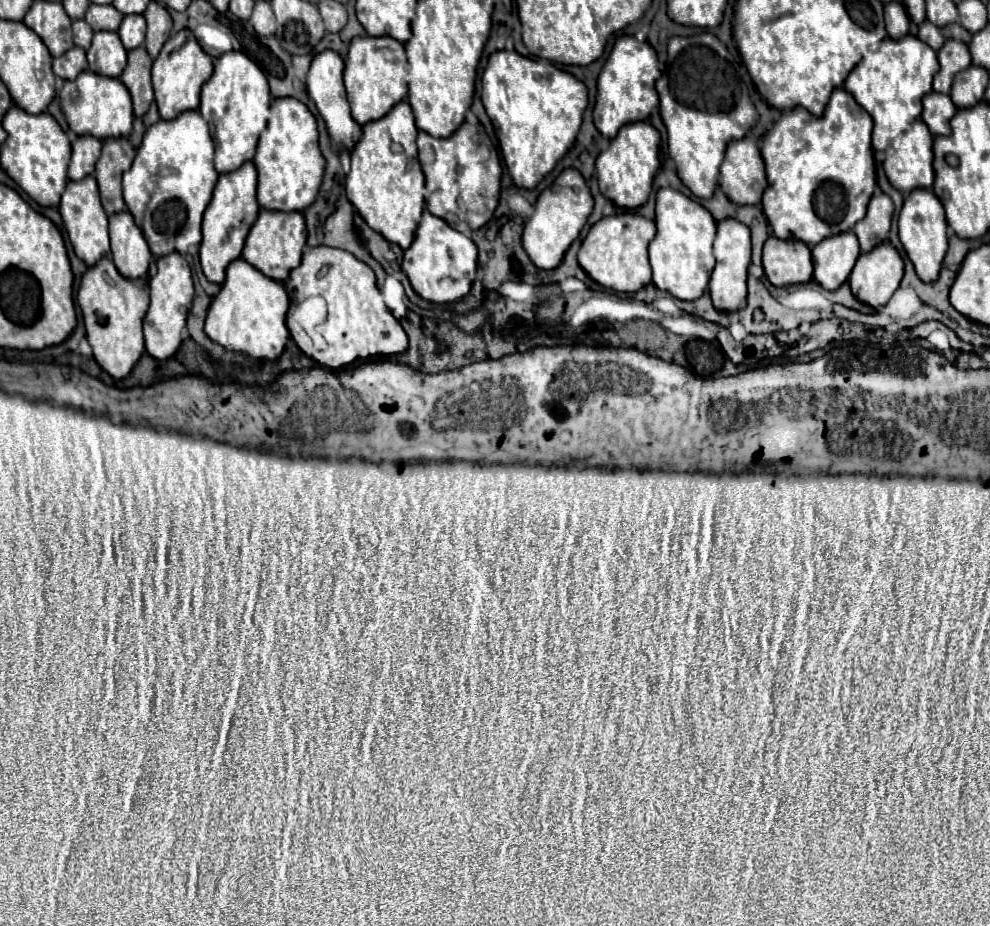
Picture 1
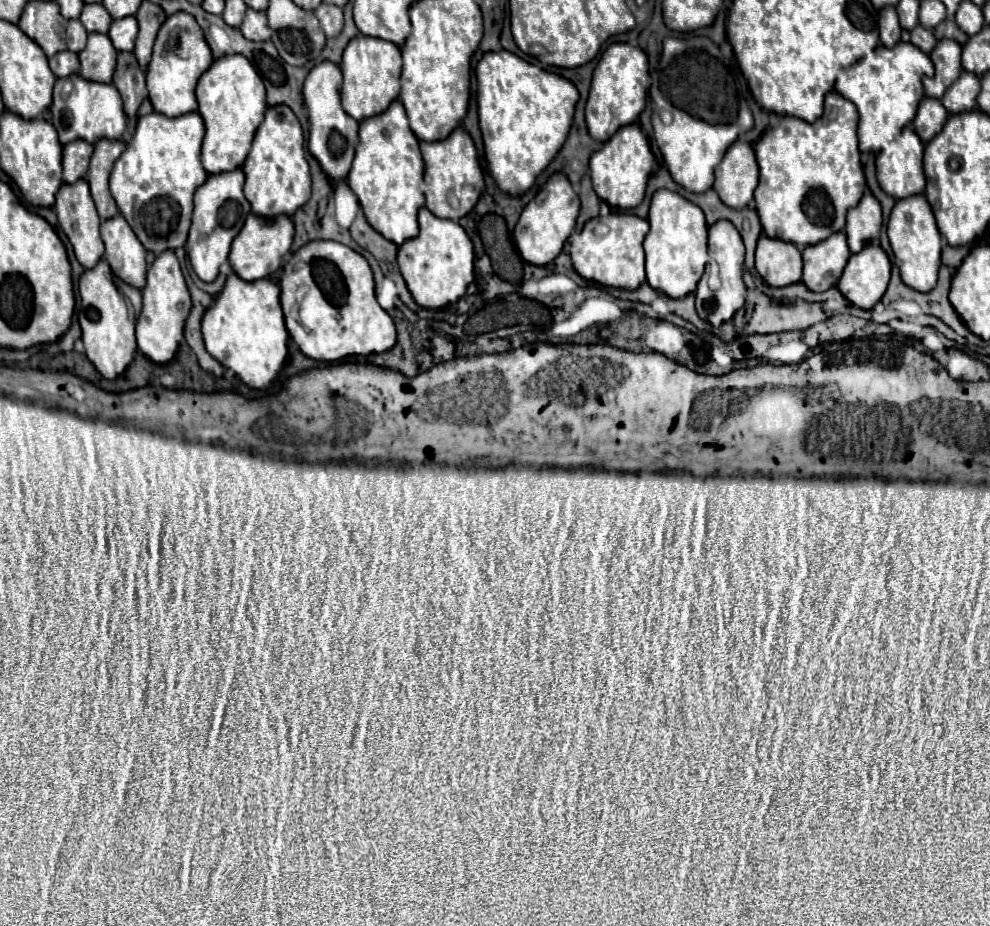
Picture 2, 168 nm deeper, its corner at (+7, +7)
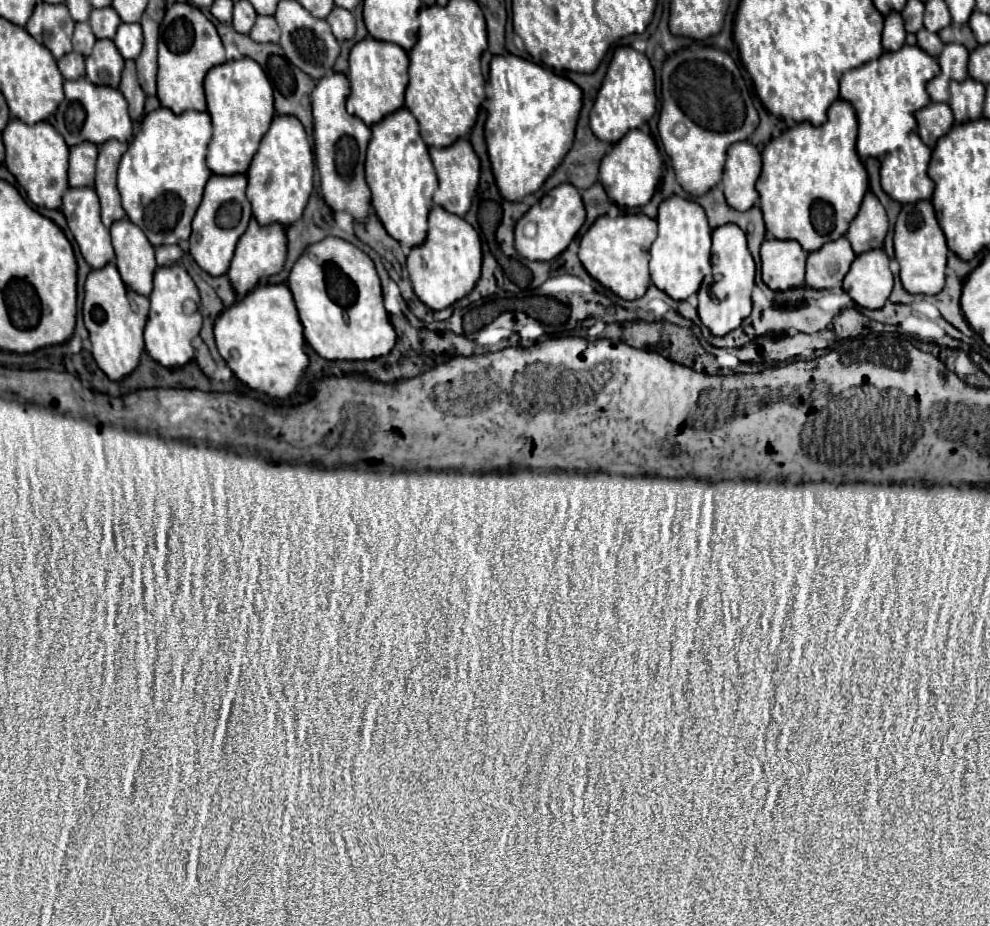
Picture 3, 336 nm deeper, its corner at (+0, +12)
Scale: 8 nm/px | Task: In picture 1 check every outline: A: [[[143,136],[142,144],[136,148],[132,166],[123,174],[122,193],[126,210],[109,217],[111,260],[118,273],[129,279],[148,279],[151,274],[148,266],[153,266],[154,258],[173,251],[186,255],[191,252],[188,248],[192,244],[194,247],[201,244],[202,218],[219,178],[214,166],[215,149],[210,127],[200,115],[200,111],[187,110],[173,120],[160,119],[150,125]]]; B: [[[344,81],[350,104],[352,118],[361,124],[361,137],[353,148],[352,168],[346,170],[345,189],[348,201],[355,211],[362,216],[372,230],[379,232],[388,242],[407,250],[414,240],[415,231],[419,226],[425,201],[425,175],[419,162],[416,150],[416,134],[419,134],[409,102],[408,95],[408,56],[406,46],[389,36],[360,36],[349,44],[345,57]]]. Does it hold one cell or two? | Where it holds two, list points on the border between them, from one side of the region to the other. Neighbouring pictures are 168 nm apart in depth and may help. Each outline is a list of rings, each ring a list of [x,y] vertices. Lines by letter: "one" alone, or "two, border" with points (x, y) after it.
A: two, border (126, 210), (131, 215), (154, 257)
B: two, border (406, 100), (404, 98), (398, 101), (382, 116), (368, 121), (361, 127)

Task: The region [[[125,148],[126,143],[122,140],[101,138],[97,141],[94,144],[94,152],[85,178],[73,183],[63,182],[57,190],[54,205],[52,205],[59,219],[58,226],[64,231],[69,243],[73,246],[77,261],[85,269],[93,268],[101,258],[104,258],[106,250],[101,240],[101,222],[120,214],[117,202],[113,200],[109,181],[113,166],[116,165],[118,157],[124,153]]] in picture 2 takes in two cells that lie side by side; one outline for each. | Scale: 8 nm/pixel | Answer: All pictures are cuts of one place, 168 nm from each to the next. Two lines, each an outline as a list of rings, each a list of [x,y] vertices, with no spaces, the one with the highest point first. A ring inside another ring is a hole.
[[[101,138],[94,144],[94,152],[84,179],[89,184],[91,197],[102,221],[120,214],[117,202],[113,200],[109,181],[113,166],[125,148],[124,141],[108,138]]]
[[[79,179],[73,183],[65,183],[57,190],[54,205],[58,226],[64,231],[69,243],[73,246],[75,257],[85,269],[91,269],[101,258],[104,258],[105,244],[101,240],[100,224],[102,219],[97,214],[96,205],[91,197],[89,184],[86,179]]]

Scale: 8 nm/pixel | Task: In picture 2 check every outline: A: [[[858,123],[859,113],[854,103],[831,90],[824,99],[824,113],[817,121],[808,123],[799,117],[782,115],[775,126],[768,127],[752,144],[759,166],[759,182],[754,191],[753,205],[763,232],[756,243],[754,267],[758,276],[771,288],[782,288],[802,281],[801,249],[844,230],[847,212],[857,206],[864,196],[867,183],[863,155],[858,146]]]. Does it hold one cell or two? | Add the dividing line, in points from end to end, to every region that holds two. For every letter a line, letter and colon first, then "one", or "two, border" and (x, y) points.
A: two, border (763, 234), (792, 242), (800, 249)

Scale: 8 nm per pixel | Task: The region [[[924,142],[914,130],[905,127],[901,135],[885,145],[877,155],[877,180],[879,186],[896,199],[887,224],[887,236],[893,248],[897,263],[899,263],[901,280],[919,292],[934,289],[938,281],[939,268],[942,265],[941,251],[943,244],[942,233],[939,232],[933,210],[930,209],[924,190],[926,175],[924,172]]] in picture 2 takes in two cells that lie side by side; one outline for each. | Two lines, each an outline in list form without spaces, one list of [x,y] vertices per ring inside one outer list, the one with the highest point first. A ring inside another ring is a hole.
[[[905,127],[901,135],[885,145],[877,155],[877,180],[879,186],[893,199],[905,199],[913,194],[924,194],[926,175],[924,172],[924,142],[914,130],[914,127]]]
[[[913,194],[911,197],[896,200],[886,231],[896,261],[899,263],[901,280],[905,285],[919,292],[934,289],[942,265],[941,251],[944,241],[925,195]]]

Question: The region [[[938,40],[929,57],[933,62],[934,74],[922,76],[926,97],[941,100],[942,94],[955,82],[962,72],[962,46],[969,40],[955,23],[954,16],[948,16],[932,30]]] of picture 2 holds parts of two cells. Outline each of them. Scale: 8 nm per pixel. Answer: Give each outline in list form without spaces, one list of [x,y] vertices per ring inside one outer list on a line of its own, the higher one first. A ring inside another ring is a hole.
[[[954,16],[945,18],[939,25],[936,25],[932,31],[937,40],[949,38],[957,41],[961,46],[969,40],[969,36],[955,23]]]
[[[940,39],[928,54],[933,62],[934,74],[922,76],[925,96],[941,100],[942,94],[962,72],[962,46],[953,39]]]

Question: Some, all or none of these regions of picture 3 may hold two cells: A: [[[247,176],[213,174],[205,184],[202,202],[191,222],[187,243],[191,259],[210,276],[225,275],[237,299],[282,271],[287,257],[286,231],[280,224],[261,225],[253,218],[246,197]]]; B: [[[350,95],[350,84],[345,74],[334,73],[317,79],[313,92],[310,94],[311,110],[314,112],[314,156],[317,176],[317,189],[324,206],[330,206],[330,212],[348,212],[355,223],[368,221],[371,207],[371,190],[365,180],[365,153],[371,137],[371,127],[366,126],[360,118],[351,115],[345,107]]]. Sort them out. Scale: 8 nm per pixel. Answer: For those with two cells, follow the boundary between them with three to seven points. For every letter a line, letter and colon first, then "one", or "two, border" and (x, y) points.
A: two, border (252, 216), (235, 243), (233, 255), (225, 274)
B: one

